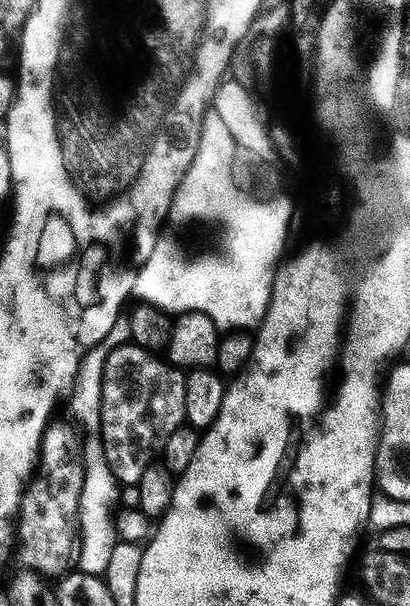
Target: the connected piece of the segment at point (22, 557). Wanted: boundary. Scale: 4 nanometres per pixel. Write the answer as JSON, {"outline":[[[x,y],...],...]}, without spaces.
{"outline":[[[46,478],[32,479],[26,485],[17,517],[17,556],[19,552],[19,564],[24,569],[36,572],[44,578],[59,578],[72,567],[77,556],[77,541],[81,536],[75,488],[82,486],[50,484]]]}

